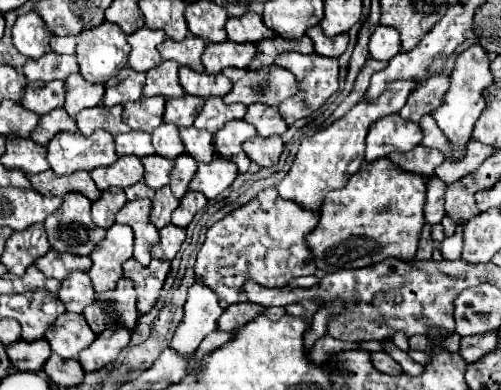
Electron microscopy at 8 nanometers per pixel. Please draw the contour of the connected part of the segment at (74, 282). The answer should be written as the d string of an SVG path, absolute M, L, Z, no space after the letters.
M74 272L66 280L62 280L62 286L58 290L60 302L66 306L68 312L82 312L90 302L94 302L94 288L86 272Z

